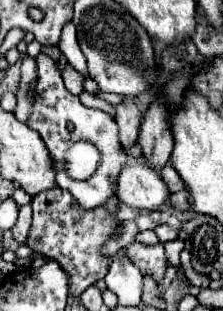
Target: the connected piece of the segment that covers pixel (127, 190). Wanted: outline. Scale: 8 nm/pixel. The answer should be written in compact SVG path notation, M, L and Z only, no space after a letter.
M129 158L117 180L117 198L123 204L151 212L161 210L169 196L171 192L157 170Z

